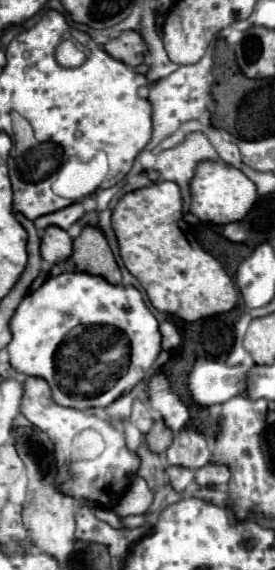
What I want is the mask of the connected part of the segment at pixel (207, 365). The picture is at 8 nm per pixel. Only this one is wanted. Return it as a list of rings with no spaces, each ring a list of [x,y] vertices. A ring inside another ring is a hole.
[[[199,359],[185,379],[195,403],[211,407],[225,403],[249,389],[249,365],[227,365],[221,361]]]

